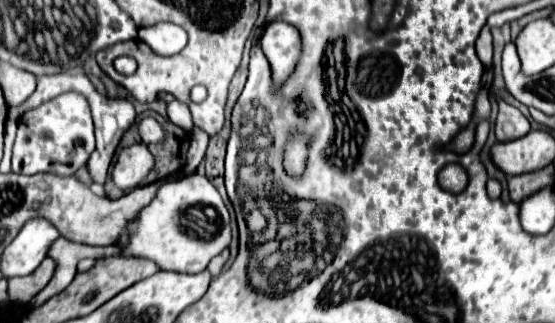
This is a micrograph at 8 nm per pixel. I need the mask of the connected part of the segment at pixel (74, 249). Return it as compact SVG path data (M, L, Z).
M60 237L60 241L54 243L54 247L50 247L50 257L56 261L56 273L52 277L52 281L48 283L48 287L44 287L44 291L40 291L40 295L36 295L30 305L32 307L38 307L42 303L46 303L50 297L58 295L60 291L64 291L74 275L76 275L76 265L80 259L84 257L92 257L92 259L98 259L98 257L108 257L112 253L106 253L104 247L86 247L86 245L78 245L78 243L70 243L68 239Z

